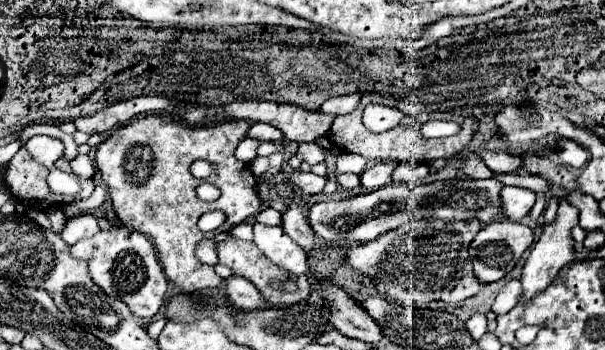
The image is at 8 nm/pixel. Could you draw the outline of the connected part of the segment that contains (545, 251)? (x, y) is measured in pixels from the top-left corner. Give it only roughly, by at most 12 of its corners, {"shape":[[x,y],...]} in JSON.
{"shape":[[559,202],[523,268],[523,298],[545,290],[573,262],[579,210]]}

